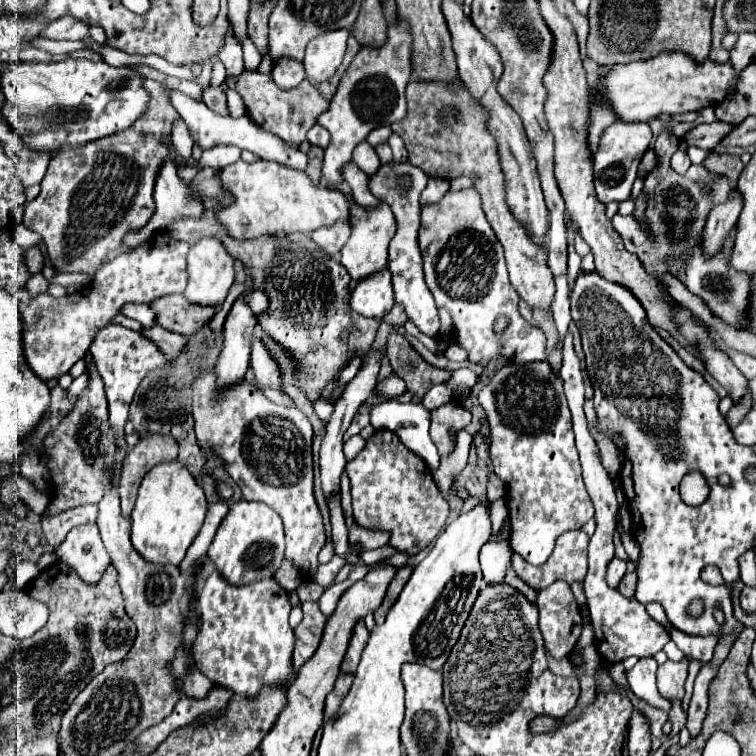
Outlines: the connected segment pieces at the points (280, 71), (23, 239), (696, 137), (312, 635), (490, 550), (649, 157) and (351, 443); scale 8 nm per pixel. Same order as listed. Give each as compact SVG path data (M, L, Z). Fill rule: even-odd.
M281 58L279 62L275 62L271 74L273 74L273 82L281 90L291 90L305 80L303 64L297 60L291 60L291 58Z
M17 224L17 226L15 226L15 230L13 230L13 236L17 238L19 246L23 246L23 248L33 248L33 246L39 246L39 244L43 244L43 238L41 238L39 234L35 234L33 230L25 228L23 224Z
M713 122L713 124L699 124L695 128L691 128L679 142L685 146L697 146L703 150L713 150L721 138L727 136L727 132L731 132L733 124L725 124L725 122Z
M305 602L303 612L305 614L303 614L301 624L295 628L295 636L297 636L295 668L301 668L301 664L305 664L313 656L313 652L317 650L317 646L321 642L323 628L327 622L327 618L319 610L317 602Z
M497 540L497 542L487 542L483 548L481 548L481 570L483 570L483 576L485 576L485 582L491 584L491 582L503 582L503 576L505 576L505 570L507 566L511 564L511 546L509 546L509 540Z
M649 148L645 154L643 154L643 158L641 158L641 162L639 162L639 170L637 170L637 176L639 178L645 178L653 168L655 168L655 164L657 164L657 158L655 158L655 152L653 152L653 148Z
M355 436L355 438L347 440L343 446L343 451L347 462L353 460L353 458L359 454L359 450L361 450L363 446L365 446L365 440L363 440L361 436Z

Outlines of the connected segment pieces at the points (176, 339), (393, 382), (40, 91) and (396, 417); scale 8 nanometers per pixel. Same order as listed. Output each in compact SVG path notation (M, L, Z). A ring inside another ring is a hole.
M161 326L147 328L147 330L143 330L143 334L153 338L153 342L159 346L159 350L163 350L163 354L167 354L171 358L177 358L185 350L185 346L187 346L187 338L185 336L179 336L175 332L163 330Z
M391 374L387 380L383 380L383 382L377 384L377 390L381 394L385 394L385 396L399 396L399 394L405 392L405 382L399 376Z
M75 60L63 62L21 62L9 64L1 78L5 94L3 116L7 124L31 150L57 152L65 144L85 142L127 130L147 112L151 94L143 86L143 76L131 66L109 66L107 62Z
M381 402L371 410L373 428L391 430L401 442L421 456L429 468L439 466L437 448L429 436L429 410L417 402Z

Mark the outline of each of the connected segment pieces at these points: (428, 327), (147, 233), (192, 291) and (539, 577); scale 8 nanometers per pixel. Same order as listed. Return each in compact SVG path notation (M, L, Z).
M389 162L379 168L379 174L371 176L369 190L373 196L377 196L381 202L387 202L397 218L397 234L391 240L389 246L389 270L393 276L393 288L395 288L395 300L403 306L407 318L427 336L437 336L439 332L439 312L435 306L435 300L431 298L431 292L425 284L423 272L423 258L417 244L417 232L419 232L419 196L427 186L429 176L413 166L411 162Z
M167 160L167 166L163 166L163 170L159 172L159 178L155 182L155 204L157 204L157 212L153 214L153 218L139 230L129 230L123 238L123 246L127 248L135 248L139 244L143 244L147 238L151 238L151 234L155 234L159 228L165 228L167 224L179 220L179 218L193 218L193 220L201 220L201 216L205 214L205 206L203 206L203 198L193 190L191 184L183 182L177 176L177 166Z
M203 238L189 250L187 274L189 274L189 284L183 292L187 302L199 306L221 306L233 284L233 258L227 254L227 250L219 240Z
M571 530L557 538L555 548L545 564L533 566L523 558L513 560L513 568L519 578L531 584L535 590L549 586L555 580L577 582L587 574L587 544L589 536L583 530Z

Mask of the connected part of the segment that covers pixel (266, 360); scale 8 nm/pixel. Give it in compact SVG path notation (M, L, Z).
M253 340L253 352L251 352L251 368L255 372L255 388L261 390L265 386L281 390L283 378L281 368L271 350L263 344L263 340Z

